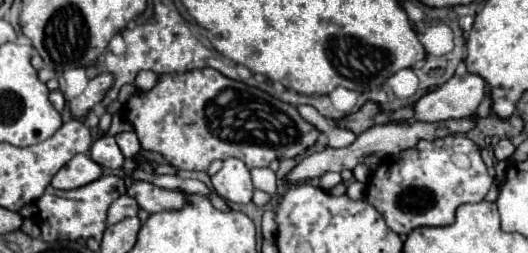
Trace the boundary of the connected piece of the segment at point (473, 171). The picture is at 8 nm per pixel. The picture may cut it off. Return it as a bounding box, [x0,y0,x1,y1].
[366,135,492,235]

